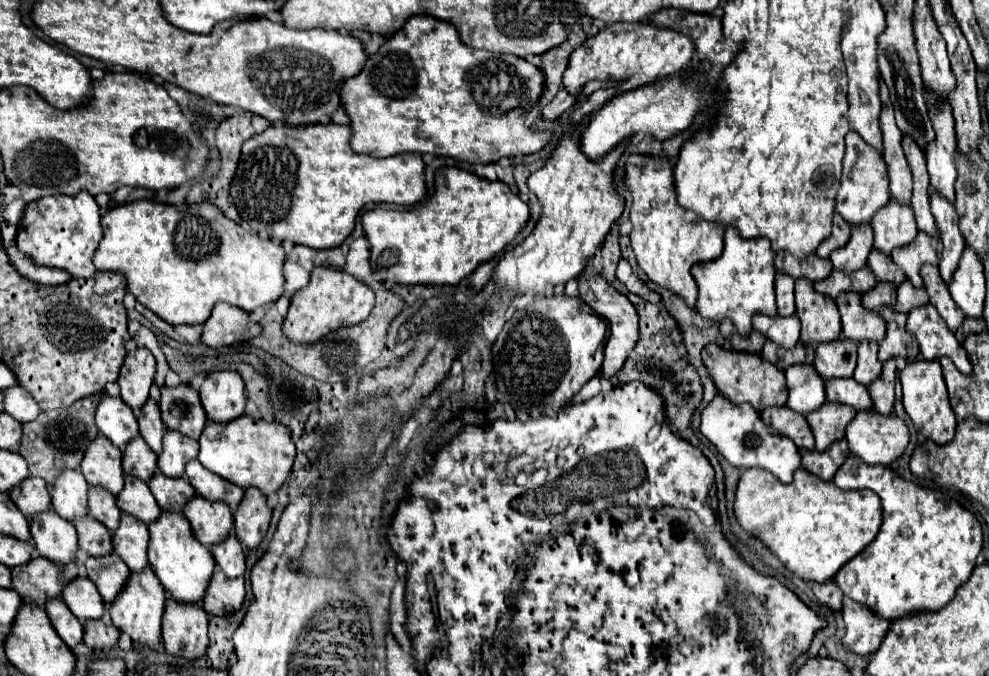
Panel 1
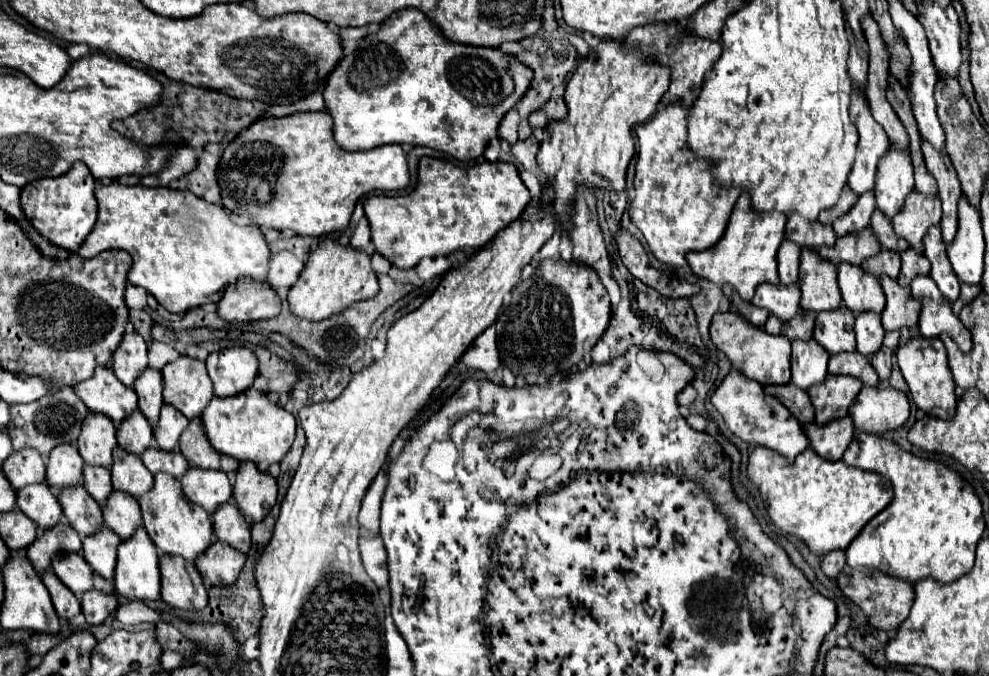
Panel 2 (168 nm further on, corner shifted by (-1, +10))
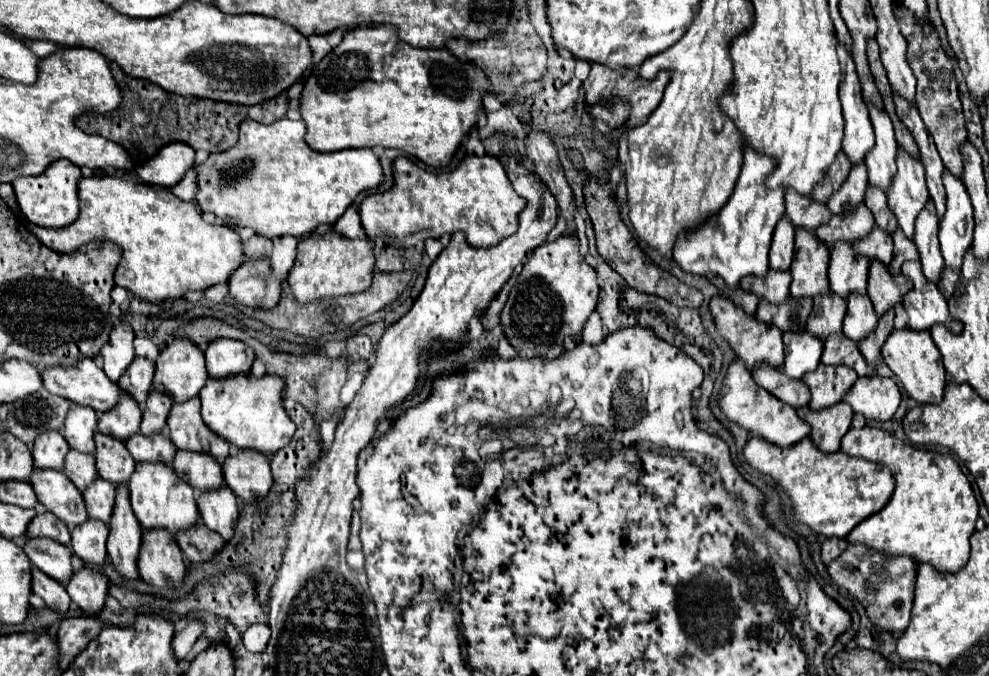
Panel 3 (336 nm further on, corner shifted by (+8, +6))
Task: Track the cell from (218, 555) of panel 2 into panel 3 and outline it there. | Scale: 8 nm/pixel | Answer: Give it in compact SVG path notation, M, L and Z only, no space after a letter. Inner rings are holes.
M200 522L196 524L196 528L180 532L180 536L176 536L176 542L182 548L186 560L194 564L210 560L224 546L224 538L218 532L210 532L210 528Z

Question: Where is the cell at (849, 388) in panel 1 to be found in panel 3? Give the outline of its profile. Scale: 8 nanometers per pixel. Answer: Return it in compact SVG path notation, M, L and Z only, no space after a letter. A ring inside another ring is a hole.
M840 334L840 336L828 336L828 340L824 340L824 352L822 352L822 362L836 366L836 364L844 364L850 366L858 372L858 376L874 376L874 368L868 366L868 362L864 360L864 356L860 356L858 344L854 340L848 340L848 336Z

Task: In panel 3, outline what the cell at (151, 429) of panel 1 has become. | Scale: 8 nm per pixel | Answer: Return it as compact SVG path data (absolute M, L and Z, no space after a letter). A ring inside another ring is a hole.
M136 356L136 360L126 368L124 376L120 376L118 386L126 390L138 404L144 404L152 390L152 376L154 362L144 356Z

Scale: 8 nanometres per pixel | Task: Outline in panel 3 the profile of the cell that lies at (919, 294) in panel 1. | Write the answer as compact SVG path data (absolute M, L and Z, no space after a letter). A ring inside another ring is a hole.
M896 228L896 232L892 234L892 238L894 238L894 258L892 258L892 262L888 264L888 270L890 270L892 274L898 274L902 262L906 262L906 260L916 260L916 258L918 258L918 250L916 250L914 240L908 240L908 238L904 236L904 232L900 232L900 228Z

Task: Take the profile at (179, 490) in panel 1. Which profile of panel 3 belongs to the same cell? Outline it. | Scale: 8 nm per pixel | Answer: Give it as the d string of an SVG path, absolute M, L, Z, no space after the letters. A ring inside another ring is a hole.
M136 432L136 436L132 436L132 440L126 440L124 444L136 462L172 464L176 454L176 446L168 440L166 434L144 436L142 432Z

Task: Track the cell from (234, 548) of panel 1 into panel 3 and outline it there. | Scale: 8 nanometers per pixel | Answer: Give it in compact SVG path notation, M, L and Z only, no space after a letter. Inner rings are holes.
M222 484L220 492L200 492L196 502L202 522L210 530L218 532L224 540L230 540L238 518L238 500L234 492Z

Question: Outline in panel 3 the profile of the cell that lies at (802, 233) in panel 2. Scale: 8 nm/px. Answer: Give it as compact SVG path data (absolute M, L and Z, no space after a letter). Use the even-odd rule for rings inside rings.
M786 192L786 214L794 226L802 226L806 230L826 224L832 216L826 204L816 204L812 196L796 196L796 192Z

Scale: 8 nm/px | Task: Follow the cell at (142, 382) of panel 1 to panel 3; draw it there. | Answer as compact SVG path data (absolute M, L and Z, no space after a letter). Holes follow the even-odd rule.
M122 320L112 328L108 344L100 350L100 356L104 358L104 372L112 382L118 382L118 378L134 360L132 340L134 340L132 326Z

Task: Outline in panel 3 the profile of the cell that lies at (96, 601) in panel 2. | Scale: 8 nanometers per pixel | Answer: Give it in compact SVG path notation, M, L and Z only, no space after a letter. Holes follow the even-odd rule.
M80 568L74 570L72 580L68 580L66 590L72 598L72 602L76 602L84 614L96 616L106 600L108 594L108 578L104 576L104 572L96 572L94 568ZM86 572L94 572L94 574L86 574Z

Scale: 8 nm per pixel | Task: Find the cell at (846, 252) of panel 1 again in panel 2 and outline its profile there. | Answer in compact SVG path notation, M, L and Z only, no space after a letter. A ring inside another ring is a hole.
M865 192L865 196L859 196L859 202L847 212L847 216L837 218L833 222L835 234L841 238L853 232L863 232L865 228L869 228L873 212L875 212L875 196L873 192Z

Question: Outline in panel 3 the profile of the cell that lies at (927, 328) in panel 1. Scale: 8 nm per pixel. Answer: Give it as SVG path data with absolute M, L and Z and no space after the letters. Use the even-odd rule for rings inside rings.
M908 260L908 264L902 264L902 274L914 282L914 288L902 298L902 306L910 318L910 328L928 330L932 324L940 322L958 332L960 328L952 326L952 316L948 312L944 294L938 290L936 284L926 280L920 262Z

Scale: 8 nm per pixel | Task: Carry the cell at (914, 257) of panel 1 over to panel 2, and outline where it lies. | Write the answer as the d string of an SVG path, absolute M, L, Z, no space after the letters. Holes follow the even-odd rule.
M913 192L891 224L899 238L907 240L917 254L923 254L923 236L931 226L940 223L941 217L939 198L925 198L919 192Z

